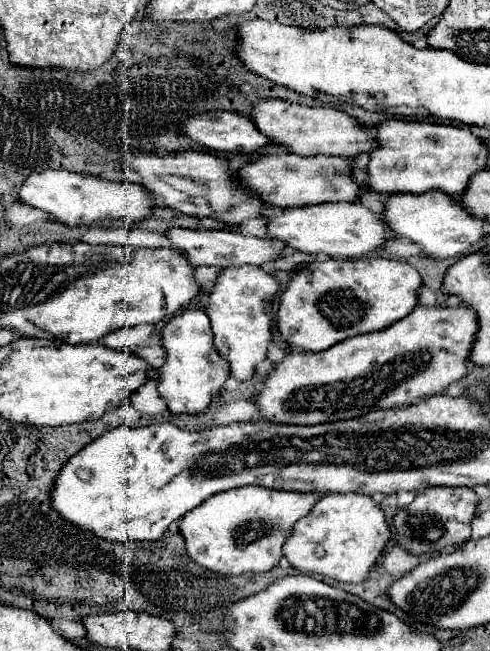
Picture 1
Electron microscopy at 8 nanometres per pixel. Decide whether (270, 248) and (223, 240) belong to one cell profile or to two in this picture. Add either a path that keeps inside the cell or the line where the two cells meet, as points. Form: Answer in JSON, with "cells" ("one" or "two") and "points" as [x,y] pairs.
{"cells":"one","points":[[247,245]]}

